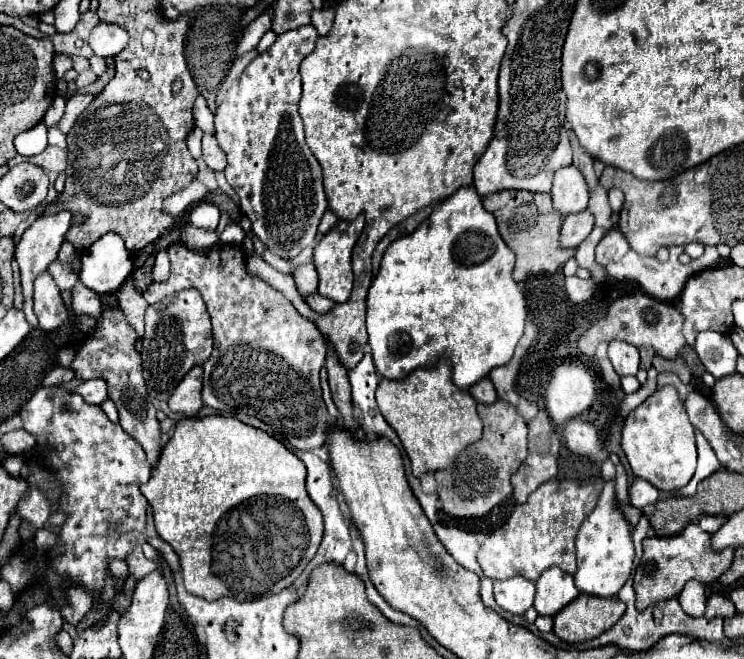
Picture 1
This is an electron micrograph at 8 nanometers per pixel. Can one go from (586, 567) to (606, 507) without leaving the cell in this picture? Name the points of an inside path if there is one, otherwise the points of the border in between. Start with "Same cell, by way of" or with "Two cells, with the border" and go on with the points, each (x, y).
Same cell, by way of (598, 551)

